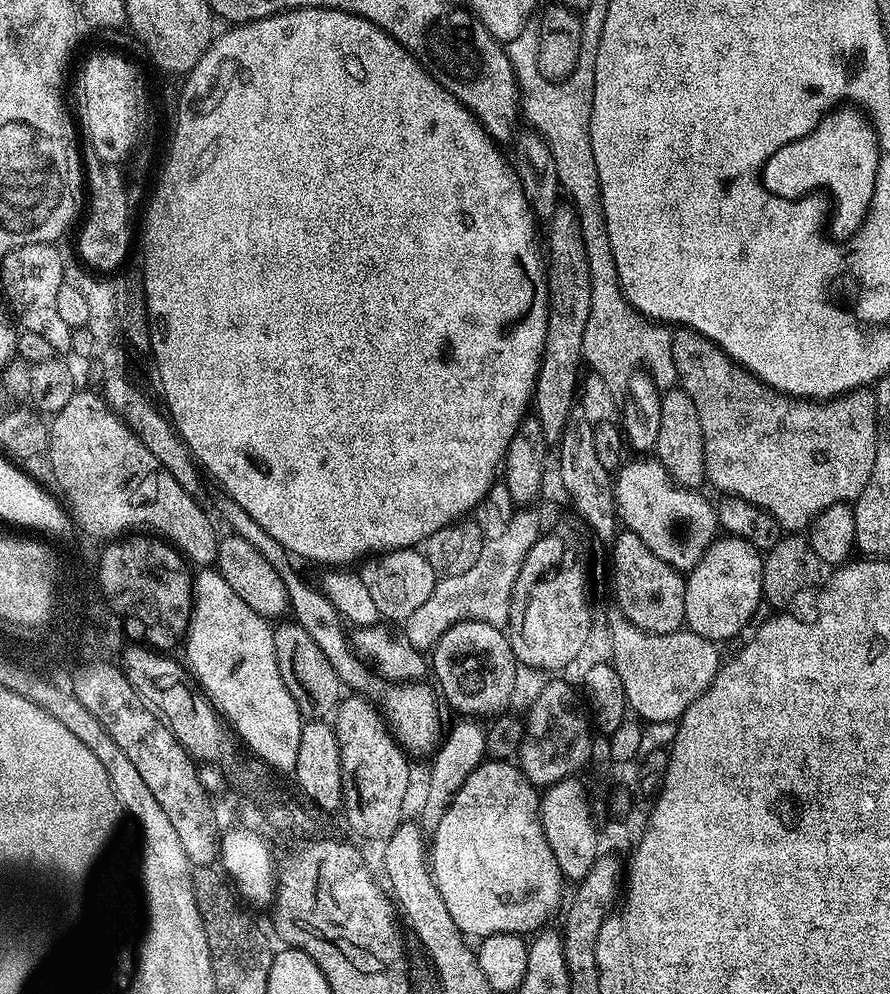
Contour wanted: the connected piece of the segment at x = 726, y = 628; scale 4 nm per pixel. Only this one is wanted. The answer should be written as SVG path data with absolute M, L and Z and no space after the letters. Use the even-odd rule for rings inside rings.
M729 535L713 540L703 558L686 576L684 622L687 631L713 642L734 639L749 626L755 608L762 602L763 569L764 556L750 546L750 542Z

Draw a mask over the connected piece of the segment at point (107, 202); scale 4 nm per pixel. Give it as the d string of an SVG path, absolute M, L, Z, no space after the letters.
M93 148L83 149L82 167L86 173L86 215L80 228L80 256L90 267L112 272L127 258L128 243L132 240L132 212L124 189L126 180L117 165L98 158Z

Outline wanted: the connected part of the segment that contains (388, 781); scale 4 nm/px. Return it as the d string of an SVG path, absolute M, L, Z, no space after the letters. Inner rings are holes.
M348 694L337 704L334 713L336 746L340 754L340 791L342 793L342 813L348 824L360 836L368 840L383 842L389 840L394 830L405 819L404 799L408 796L409 757L396 743L392 734L386 731L386 722L363 695Z

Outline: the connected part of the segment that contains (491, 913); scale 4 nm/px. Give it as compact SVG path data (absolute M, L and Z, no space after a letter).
M485 759L466 782L457 790L452 798L452 805L442 814L442 822L438 822L438 830L430 836L430 867L432 880L436 884L438 894L442 894L442 902L446 902L446 910L450 910L450 918L454 918L454 926L464 933L465 937L483 938L494 934L535 934L545 927L544 924L556 912L560 904L560 895L564 892L566 878L560 873L558 858L554 858L554 850L550 850L550 842L546 842L546 834L540 825L541 793L537 785L531 784L515 763L506 760Z

